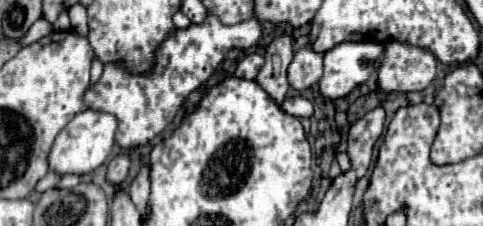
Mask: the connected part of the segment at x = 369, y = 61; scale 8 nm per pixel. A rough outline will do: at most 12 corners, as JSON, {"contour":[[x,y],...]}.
{"contour":[[345,41],[325,53],[319,91],[339,99],[367,81],[383,47]]}

